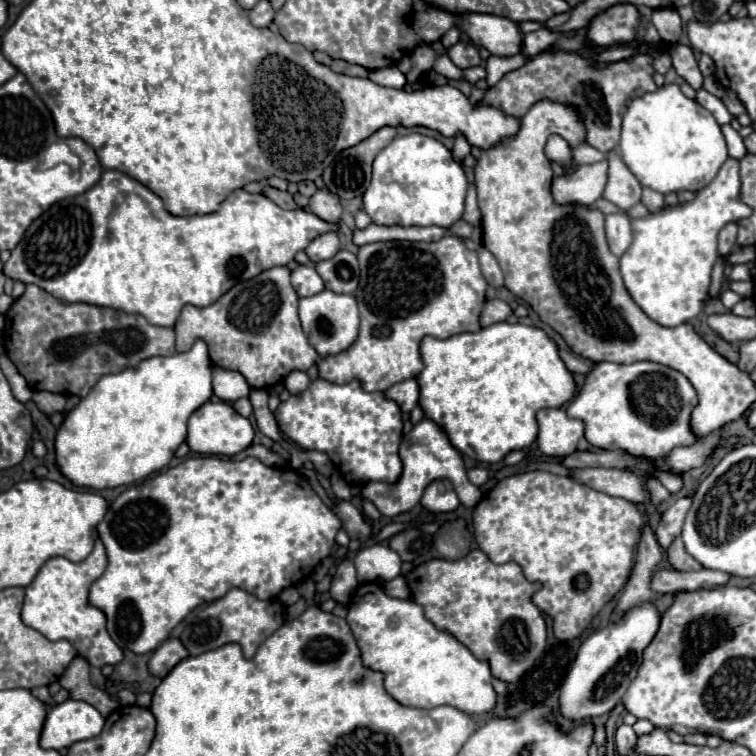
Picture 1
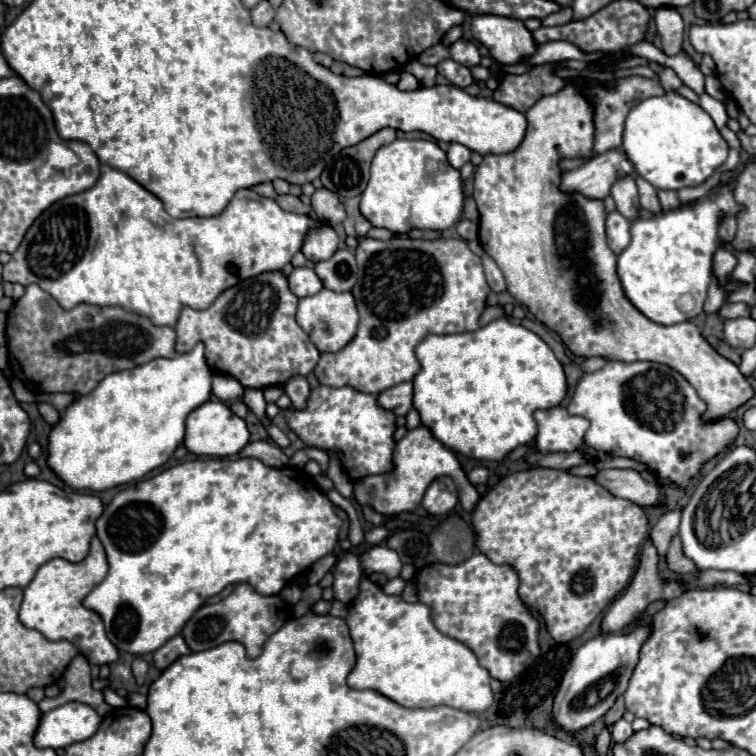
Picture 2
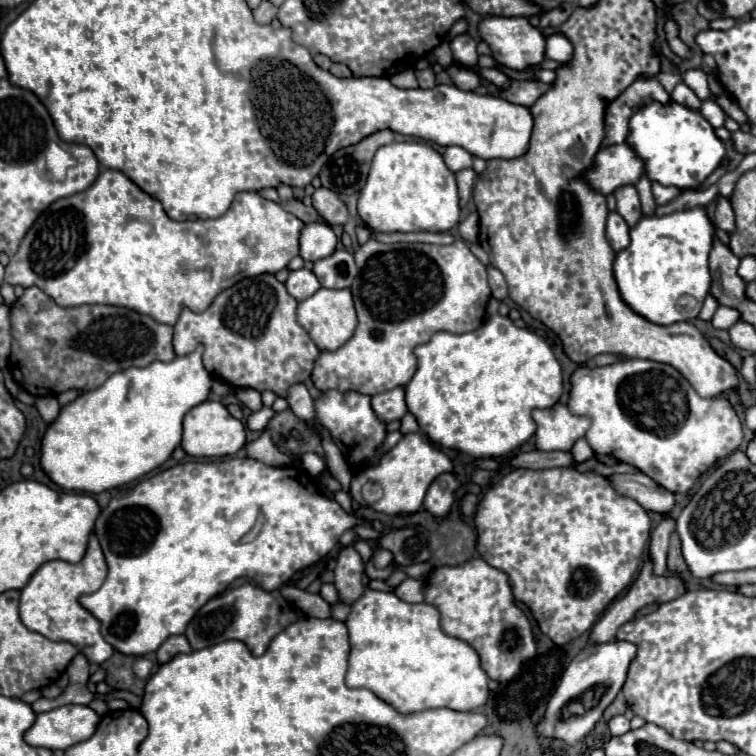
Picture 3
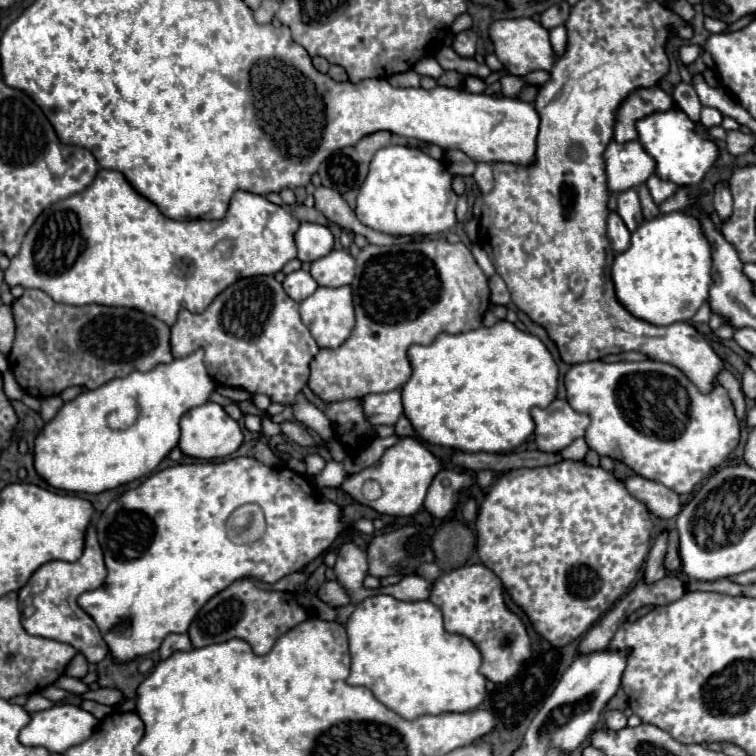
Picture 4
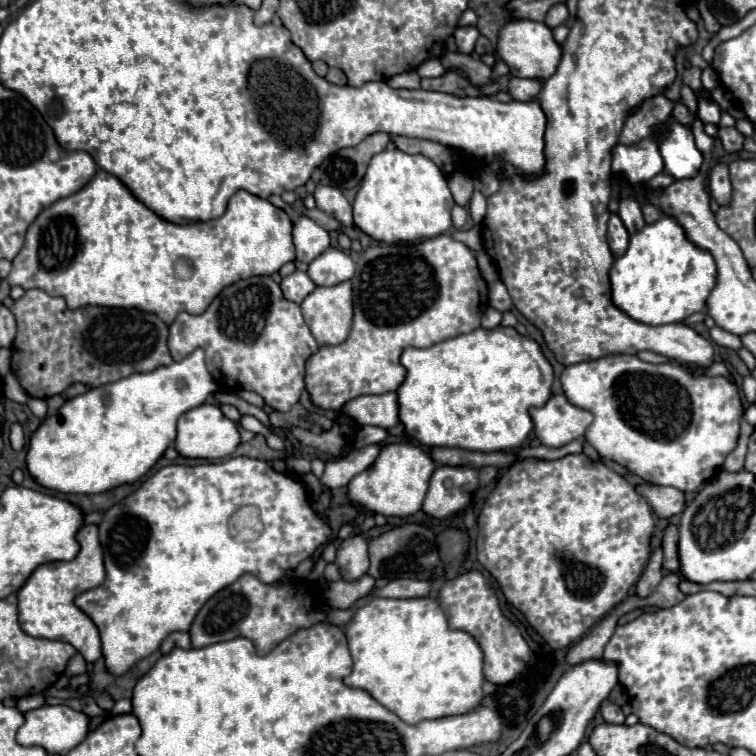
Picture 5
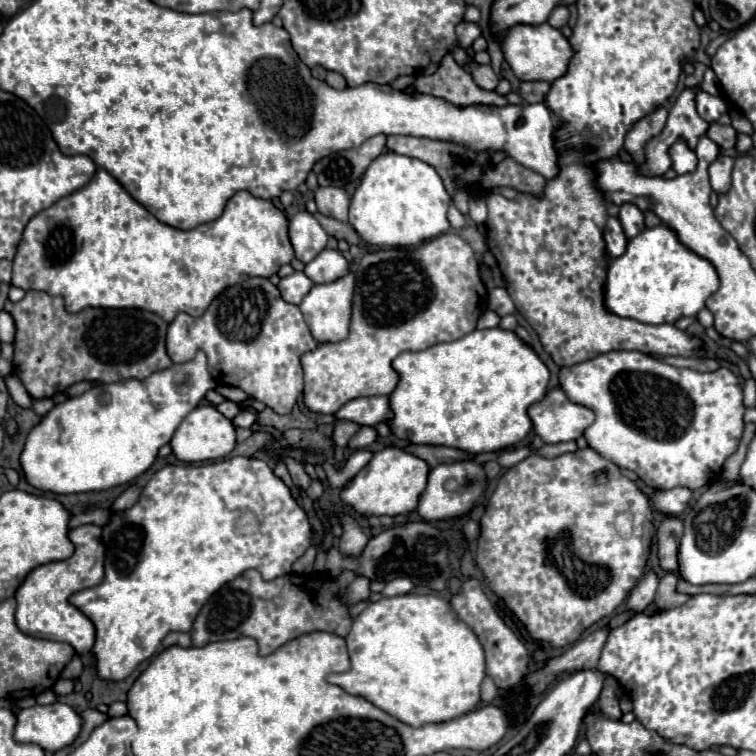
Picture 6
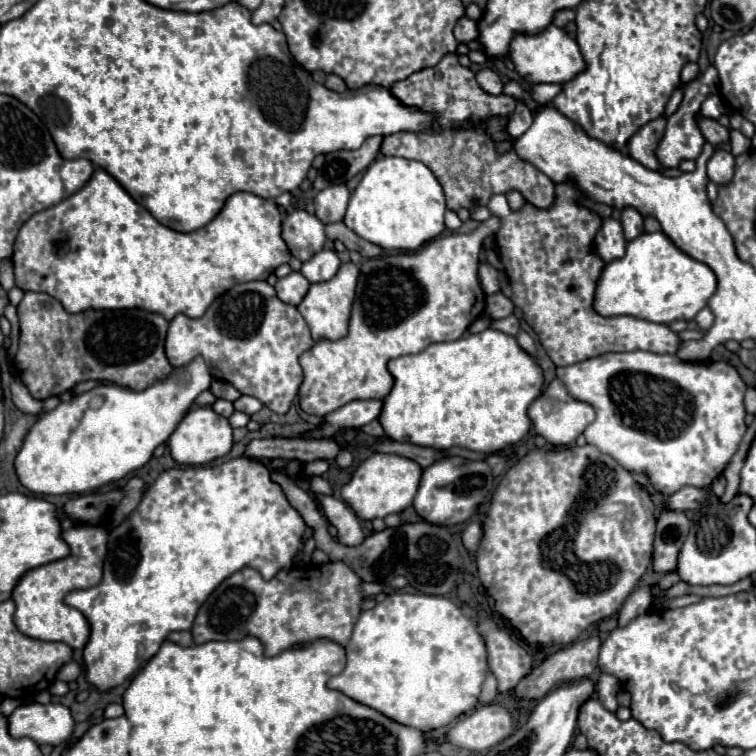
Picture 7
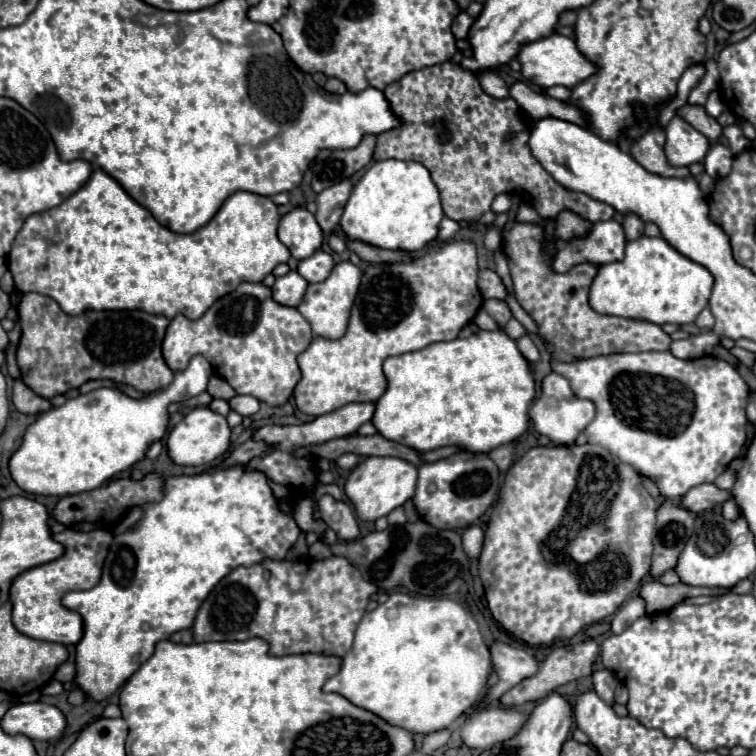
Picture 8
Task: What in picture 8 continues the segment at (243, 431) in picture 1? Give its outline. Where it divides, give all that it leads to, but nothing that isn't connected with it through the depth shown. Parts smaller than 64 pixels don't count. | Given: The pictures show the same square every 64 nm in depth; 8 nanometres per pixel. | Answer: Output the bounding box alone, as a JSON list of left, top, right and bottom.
[168,408,230,466]

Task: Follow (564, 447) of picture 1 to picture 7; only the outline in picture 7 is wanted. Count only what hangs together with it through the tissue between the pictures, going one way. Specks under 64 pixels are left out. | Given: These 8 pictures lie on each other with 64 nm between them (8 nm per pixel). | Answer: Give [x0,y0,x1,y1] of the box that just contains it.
[528,378,594,444]

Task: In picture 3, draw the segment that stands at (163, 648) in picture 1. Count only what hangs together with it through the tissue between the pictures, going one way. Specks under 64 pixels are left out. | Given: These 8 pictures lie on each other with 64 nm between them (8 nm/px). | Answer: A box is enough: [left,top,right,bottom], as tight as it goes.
[156,636,190,664]

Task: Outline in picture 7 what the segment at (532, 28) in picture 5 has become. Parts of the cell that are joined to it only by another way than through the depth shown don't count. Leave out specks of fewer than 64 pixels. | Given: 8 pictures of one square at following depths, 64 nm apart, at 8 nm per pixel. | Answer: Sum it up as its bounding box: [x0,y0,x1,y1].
[508,24,584,84]

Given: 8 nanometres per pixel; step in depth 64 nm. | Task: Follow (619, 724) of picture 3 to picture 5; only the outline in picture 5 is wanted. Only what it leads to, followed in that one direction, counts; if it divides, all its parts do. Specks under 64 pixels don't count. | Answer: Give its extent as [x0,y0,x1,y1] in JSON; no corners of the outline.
[600,700,624,724]

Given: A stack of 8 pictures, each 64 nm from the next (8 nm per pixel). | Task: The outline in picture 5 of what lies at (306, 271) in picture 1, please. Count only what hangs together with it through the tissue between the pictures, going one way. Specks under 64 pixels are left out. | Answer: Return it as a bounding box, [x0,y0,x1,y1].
[280,270,316,304]

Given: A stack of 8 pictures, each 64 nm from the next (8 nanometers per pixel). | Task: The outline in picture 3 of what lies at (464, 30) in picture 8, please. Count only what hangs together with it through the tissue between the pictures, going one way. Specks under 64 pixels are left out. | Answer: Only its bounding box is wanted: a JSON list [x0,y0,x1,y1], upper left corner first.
[450,34,478,66]

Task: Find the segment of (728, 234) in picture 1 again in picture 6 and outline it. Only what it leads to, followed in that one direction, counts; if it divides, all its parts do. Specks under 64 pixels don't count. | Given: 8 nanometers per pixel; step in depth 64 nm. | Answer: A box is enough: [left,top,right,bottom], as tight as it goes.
[710,154,734,194]

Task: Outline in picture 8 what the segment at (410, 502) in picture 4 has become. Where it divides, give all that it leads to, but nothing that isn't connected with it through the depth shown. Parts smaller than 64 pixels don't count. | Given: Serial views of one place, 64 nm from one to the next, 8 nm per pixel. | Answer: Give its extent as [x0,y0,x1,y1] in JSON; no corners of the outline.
[344,456,418,522]

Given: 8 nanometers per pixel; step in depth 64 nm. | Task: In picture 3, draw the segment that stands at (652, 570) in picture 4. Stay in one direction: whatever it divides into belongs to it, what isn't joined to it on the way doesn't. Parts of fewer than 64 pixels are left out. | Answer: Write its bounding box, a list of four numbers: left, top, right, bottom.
[650,518,676,574]

